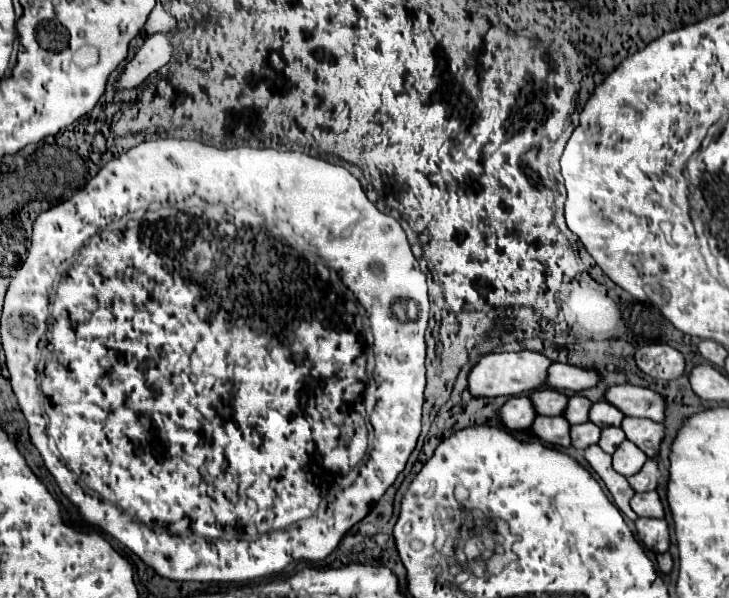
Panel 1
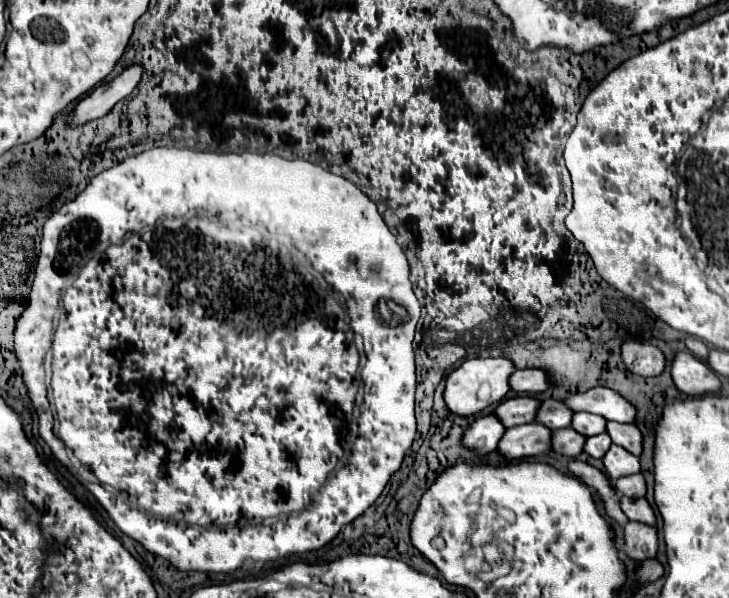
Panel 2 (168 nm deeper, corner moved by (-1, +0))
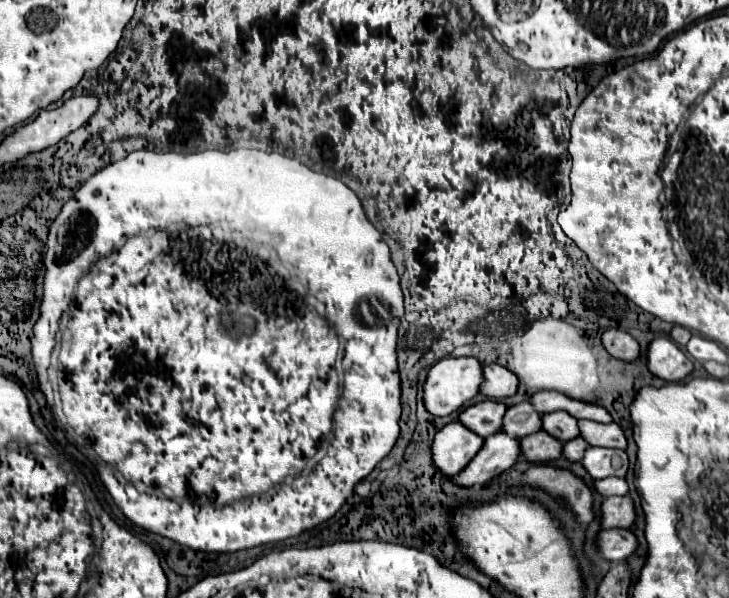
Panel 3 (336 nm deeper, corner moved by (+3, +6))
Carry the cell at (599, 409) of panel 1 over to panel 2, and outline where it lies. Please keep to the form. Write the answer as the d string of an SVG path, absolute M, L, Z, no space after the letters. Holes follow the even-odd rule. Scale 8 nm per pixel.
M575 412L573 420L571 420L571 428L575 432L579 432L581 436L597 436L605 432L605 424L607 420L599 418L599 416L591 416L589 412Z

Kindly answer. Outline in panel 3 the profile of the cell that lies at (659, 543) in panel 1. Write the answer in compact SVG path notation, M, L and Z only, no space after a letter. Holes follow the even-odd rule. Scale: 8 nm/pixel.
M611 528L599 532L599 550L611 562L629 558L631 554L635 554L637 546L639 540L629 528Z

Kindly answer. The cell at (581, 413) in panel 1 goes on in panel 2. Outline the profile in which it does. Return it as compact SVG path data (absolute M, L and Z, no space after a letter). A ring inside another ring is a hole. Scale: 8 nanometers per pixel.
M543 400L541 406L537 408L535 422L547 426L549 430L559 430L559 428L571 426L571 416L573 416L573 412L567 406L563 406L563 402Z

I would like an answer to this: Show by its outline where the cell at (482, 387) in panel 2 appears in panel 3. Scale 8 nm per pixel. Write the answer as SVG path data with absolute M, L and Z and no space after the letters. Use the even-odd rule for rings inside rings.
M473 356L443 358L427 374L427 382L423 386L423 400L433 416L449 416L457 412L465 402L475 398L481 390L481 384L483 384L483 364L477 358Z

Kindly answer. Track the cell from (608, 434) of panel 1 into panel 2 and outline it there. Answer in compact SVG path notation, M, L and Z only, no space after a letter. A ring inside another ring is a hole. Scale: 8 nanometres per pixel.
M603 432L603 434L599 434L599 436L587 438L587 440L585 440L585 446L583 446L583 452L587 452L587 454L593 456L593 458L601 458L601 456L607 452L609 446L611 446L611 438Z

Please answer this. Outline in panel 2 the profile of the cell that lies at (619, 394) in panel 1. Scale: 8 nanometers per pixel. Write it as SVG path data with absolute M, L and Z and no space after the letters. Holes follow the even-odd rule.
M591 388L583 394L573 394L563 400L563 404L573 412L591 412L603 416L605 420L629 424L635 420L635 408L611 388Z

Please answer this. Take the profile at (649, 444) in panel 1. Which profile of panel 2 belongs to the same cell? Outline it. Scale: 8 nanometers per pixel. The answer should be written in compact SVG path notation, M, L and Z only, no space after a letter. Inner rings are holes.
M607 422L605 432L609 434L611 442L625 448L627 452L631 452L633 456L641 454L641 432L635 424L615 424L615 422Z

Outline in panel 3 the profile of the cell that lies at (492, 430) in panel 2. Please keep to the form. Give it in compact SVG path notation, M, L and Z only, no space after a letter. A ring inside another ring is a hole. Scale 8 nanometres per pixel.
M451 422L435 434L431 446L433 462L443 474L455 476L467 462L471 462L471 458L475 458L477 450L483 448L483 442L485 440L479 438L479 434L467 430L461 422Z

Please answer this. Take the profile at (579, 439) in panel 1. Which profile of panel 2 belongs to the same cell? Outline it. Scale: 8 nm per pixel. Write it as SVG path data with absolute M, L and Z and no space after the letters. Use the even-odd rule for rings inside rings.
M563 428L559 432L553 432L551 436L551 450L569 458L577 458L583 452L583 438L573 428Z

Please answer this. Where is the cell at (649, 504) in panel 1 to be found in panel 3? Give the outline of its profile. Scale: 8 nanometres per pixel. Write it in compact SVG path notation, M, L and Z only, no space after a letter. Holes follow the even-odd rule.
M631 496L605 498L601 506L601 516L603 516L603 528L613 528L613 526L629 528L637 518L635 502Z

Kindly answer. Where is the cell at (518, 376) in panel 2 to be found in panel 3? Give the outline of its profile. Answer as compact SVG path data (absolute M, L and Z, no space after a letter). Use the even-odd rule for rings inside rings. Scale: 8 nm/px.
M489 364L483 368L483 372L485 372L485 382L481 386L481 394L499 400L505 396L513 396L517 392L519 380L517 374L513 374L509 368L499 364Z

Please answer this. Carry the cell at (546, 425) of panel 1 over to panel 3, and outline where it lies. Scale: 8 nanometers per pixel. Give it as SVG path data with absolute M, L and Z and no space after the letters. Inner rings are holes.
M495 432L491 438L485 438L479 454L457 474L453 480L461 486L483 484L497 474L515 466L521 456L521 444L517 438L509 438L507 432Z

